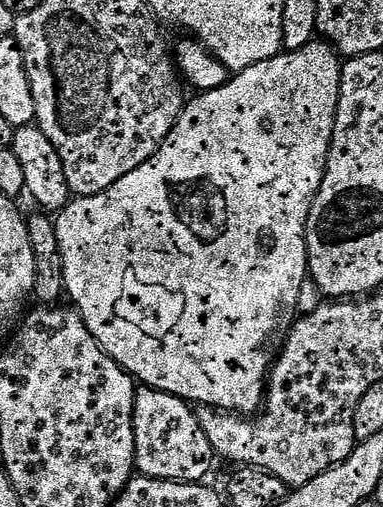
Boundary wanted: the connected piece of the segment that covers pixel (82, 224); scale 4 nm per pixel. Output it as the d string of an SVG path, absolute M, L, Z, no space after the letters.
M314 41L303 45L303 49L282 50L280 55L236 72L224 87L202 91L196 96L198 99L190 98L171 129L167 142L148 161L139 165L139 169L127 173L127 177L119 177L119 181L115 181L115 185L103 193L74 198L56 216L65 295L74 299L75 309L83 317L95 341L99 341L102 349L138 384L166 391L193 405L216 407L218 411L246 417L252 417L262 410L269 366L272 363L274 366L275 356L282 350L280 347L293 327L293 318L297 315L305 283L307 287L309 254L305 230L311 205L319 193L329 160L329 146L333 140L333 126L339 105L342 66L342 56L334 48L324 41Z

